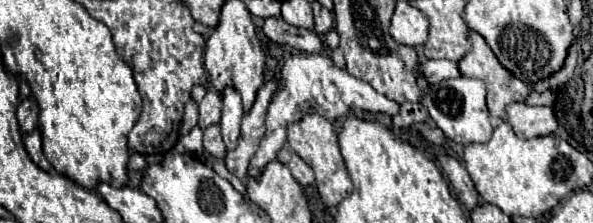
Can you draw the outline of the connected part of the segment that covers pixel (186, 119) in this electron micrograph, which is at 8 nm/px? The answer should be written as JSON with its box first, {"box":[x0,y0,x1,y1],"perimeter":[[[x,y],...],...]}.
{"box":[181,99,197,135],"perimeter":[[[189,99],[187,105],[185,105],[181,135],[187,135],[195,125],[197,125],[197,101],[195,101],[195,99]]]}

